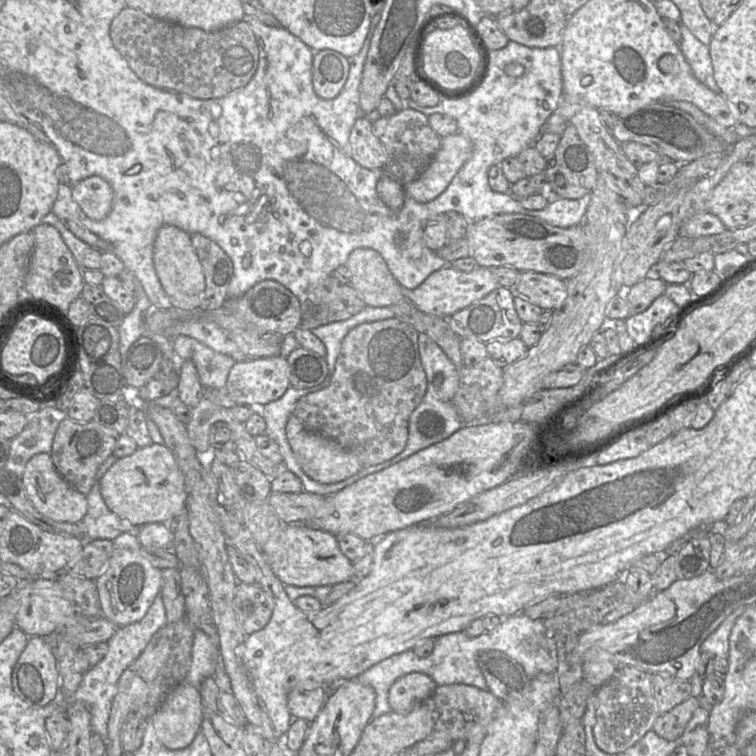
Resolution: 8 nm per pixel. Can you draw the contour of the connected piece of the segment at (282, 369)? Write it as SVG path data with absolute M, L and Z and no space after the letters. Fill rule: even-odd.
M275 355L261 358L247 358L236 362L229 371L226 390L237 405L262 408L265 404L279 399L290 387L287 358Z

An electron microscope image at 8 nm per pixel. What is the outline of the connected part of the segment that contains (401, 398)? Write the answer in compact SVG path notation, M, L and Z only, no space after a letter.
M396 316L352 328L342 340L329 386L303 396L296 403L293 413L307 429L323 434L353 452L364 466L392 459L404 450L408 440L410 415L427 390L418 335L414 327Z

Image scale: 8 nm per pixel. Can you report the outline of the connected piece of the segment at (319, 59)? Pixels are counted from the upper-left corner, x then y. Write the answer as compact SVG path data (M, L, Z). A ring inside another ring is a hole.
M330 49L313 51L312 86L321 99L333 99L342 90L349 73L349 59Z

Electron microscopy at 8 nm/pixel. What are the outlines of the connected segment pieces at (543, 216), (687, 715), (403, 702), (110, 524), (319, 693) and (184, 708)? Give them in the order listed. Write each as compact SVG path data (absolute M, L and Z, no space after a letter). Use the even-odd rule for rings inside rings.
M591 193L585 194L583 197L579 199L550 198L546 207L541 210L529 210L526 208L524 209L528 210L528 212L534 212L533 217L539 218L552 226L560 227L560 228L569 228L569 227L582 224L584 222L584 217L585 217L590 200L591 200Z
M690 696L669 712L659 715L652 729L661 738L674 741L682 736L686 725L699 707L699 699Z
M408 673L393 682L388 693L392 711L407 714L422 700L429 697L438 685L427 674Z
M113 454L110 455L98 468L94 485L87 494L87 513L81 521L84 537L87 540L115 540L125 532L137 534L139 527L127 519L121 519L105 504L100 492L100 480L106 471L117 461Z
M322 686L314 689L294 688L288 693L287 705L291 716L311 723L327 699Z
M185 680L168 693L151 717L151 722L164 747L169 750L182 750L200 732L203 714L199 689Z

